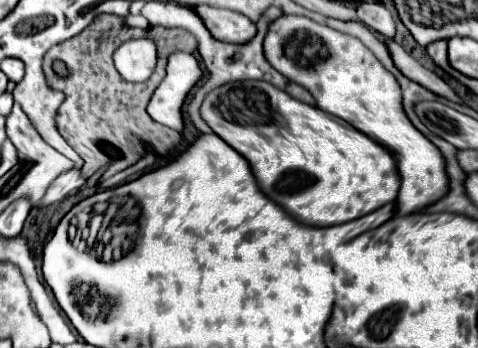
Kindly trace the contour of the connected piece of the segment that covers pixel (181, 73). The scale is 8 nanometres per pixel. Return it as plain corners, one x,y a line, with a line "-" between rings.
174,52
168,58
166,78
156,88
150,104
148,114
152,118
166,118
168,116
168,104
176,102
182,104
182,100
188,98
192,88
202,80
204,72
192,54
186,52

